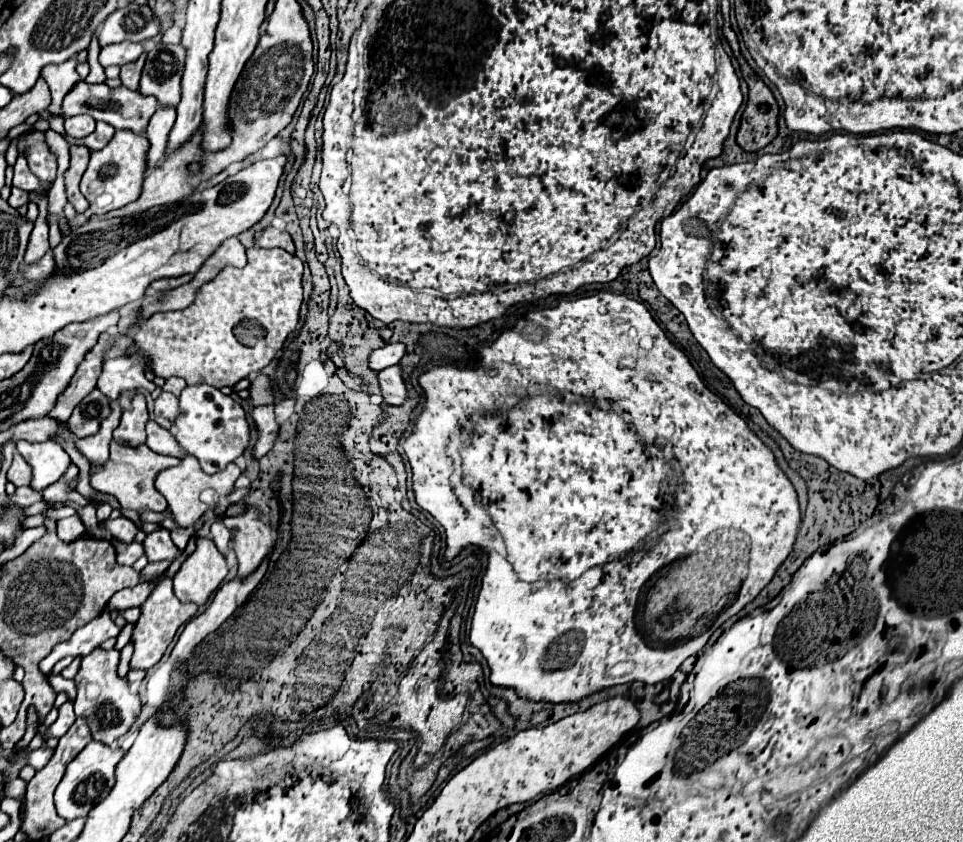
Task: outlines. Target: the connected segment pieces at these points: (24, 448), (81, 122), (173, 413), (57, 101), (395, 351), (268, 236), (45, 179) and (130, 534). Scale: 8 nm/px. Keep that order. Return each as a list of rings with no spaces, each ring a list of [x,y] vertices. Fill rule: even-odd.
[[[57,441],[45,443],[17,443],[17,451],[33,467],[31,487],[43,491],[51,483],[59,481],[61,475],[71,465],[69,455]]]
[[[91,115],[69,117],[69,135],[73,139],[83,139],[95,131],[95,119]]]
[[[163,391],[159,395],[159,405],[155,405],[155,415],[163,415],[167,419],[175,419],[179,415],[179,407],[177,407],[177,397],[173,393]]]
[[[73,57],[61,65],[49,65],[49,67],[45,67],[45,71],[41,71],[41,77],[47,81],[47,85],[51,89],[51,97],[53,97],[53,101],[49,105],[49,113],[59,115],[59,107],[61,107],[63,97],[81,79],[77,75],[75,67],[77,67],[77,59]]]
[[[393,343],[393,345],[385,345],[381,349],[375,349],[371,353],[371,359],[369,359],[369,367],[373,371],[383,371],[391,365],[397,365],[405,355],[405,345],[403,343]]]
[[[267,227],[265,231],[257,233],[257,247],[281,247],[289,253],[295,253],[291,235],[287,231],[279,231],[275,227]]]
[[[33,131],[20,135],[18,144],[19,153],[27,153],[27,163],[33,175],[41,183],[53,183],[57,173],[57,159],[53,153],[49,153],[45,135],[41,131]]]
[[[124,516],[108,520],[102,523],[102,526],[108,530],[113,537],[124,541],[126,544],[132,543],[135,535],[139,531],[136,524]]]

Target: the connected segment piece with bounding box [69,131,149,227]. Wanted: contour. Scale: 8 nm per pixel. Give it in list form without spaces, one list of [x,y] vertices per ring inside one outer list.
[[[117,131],[115,137],[107,143],[107,147],[93,151],[89,167],[81,179],[81,193],[87,197],[91,207],[83,215],[77,215],[75,221],[69,221],[69,225],[71,227],[83,225],[85,221],[89,221],[93,213],[103,215],[109,213],[111,209],[119,209],[125,207],[127,203],[133,203],[143,189],[143,179],[147,171],[145,151],[149,151],[149,141],[133,131]]]

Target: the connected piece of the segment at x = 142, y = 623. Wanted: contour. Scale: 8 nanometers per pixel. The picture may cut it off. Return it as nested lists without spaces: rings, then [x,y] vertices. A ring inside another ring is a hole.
[[[163,579],[161,583],[157,583],[155,591],[147,597],[147,601],[141,605],[141,617],[135,623],[135,631],[133,631],[133,641],[135,641],[135,651],[131,657],[131,669],[151,669],[155,663],[159,663],[159,659],[163,657],[165,649],[169,647],[169,643],[173,641],[177,629],[187,623],[189,619],[193,619],[197,613],[197,605],[193,603],[181,603],[175,595],[173,595],[173,587],[171,587],[171,579]]]

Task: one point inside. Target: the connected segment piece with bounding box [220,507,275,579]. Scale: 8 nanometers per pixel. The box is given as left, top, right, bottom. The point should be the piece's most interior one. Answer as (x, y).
(253, 541)

